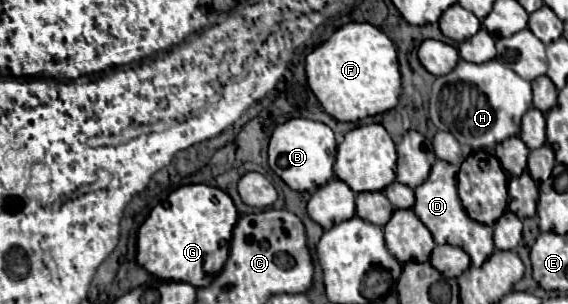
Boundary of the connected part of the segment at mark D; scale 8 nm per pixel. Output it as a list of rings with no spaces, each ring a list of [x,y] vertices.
[[[437,160],[431,168],[431,174],[429,174],[431,178],[427,182],[423,182],[419,188],[415,188],[417,202],[413,206],[413,212],[429,228],[429,232],[433,234],[437,244],[459,246],[469,254],[473,266],[481,266],[491,256],[491,252],[495,250],[493,228],[471,220],[467,216],[467,212],[463,210],[461,200],[457,196],[457,170],[459,170],[457,166],[443,162],[443,160]]]

